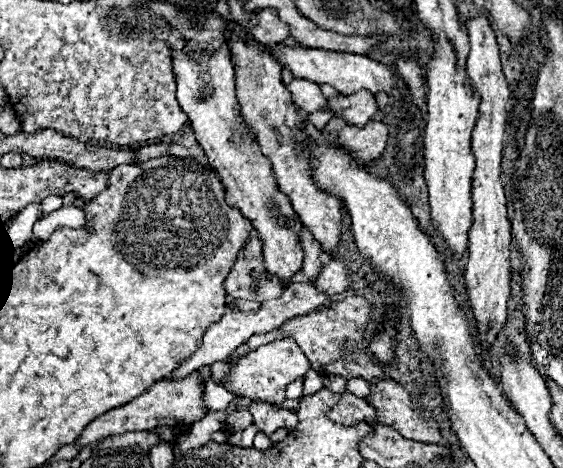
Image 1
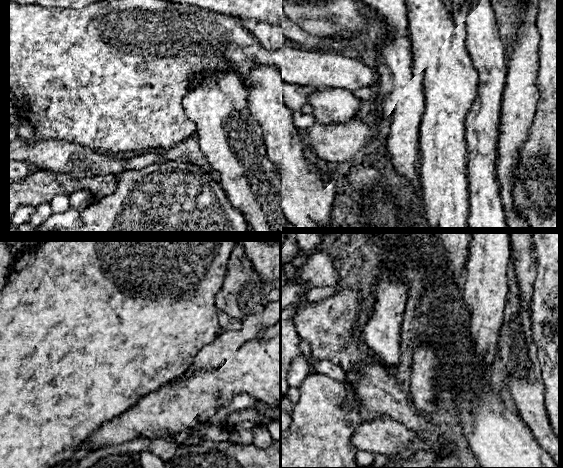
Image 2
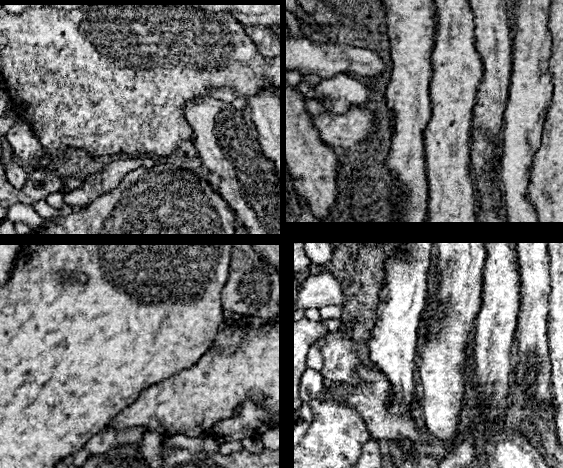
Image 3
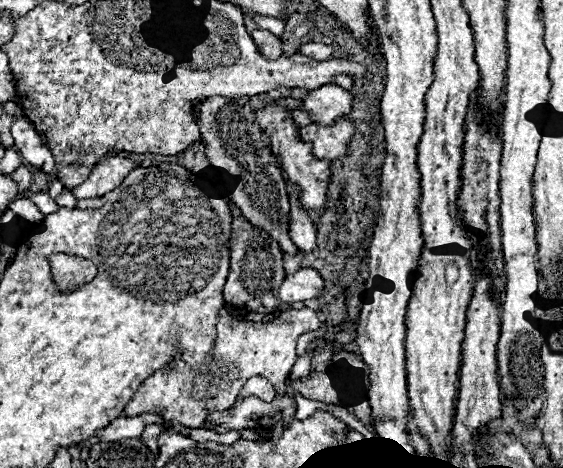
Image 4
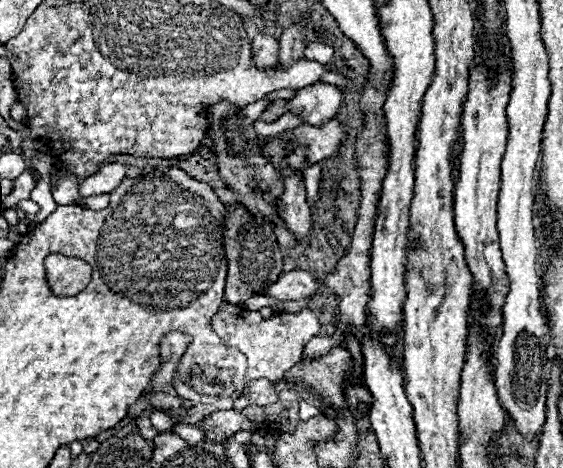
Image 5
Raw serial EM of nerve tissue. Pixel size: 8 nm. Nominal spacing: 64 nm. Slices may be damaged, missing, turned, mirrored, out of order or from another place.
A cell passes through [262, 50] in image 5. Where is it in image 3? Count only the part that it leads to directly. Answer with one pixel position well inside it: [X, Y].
[268, 44]

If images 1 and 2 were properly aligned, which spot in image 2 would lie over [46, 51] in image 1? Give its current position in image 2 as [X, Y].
[50, 55]

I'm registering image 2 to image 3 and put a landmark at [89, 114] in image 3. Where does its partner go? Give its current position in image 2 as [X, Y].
[95, 113]

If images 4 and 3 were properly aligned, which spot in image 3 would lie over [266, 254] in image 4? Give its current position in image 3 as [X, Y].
[263, 264]

